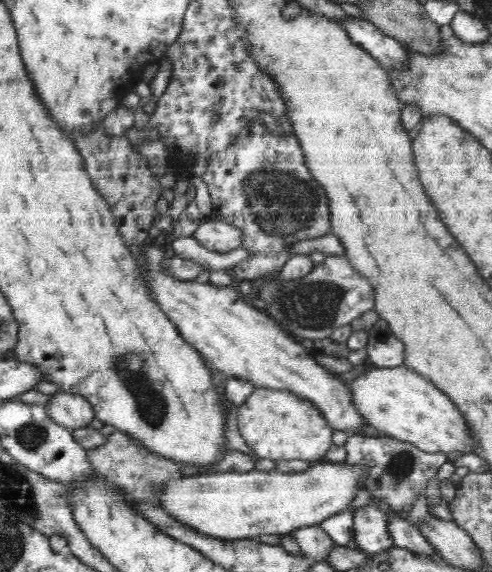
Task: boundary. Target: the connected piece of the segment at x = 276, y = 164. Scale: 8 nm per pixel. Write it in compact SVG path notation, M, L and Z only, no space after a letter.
M252 121L238 133L238 137L235 137L226 149L214 152L207 160L208 167L203 181L207 183L212 207L214 211L218 211L219 219L243 230L246 237L238 248L250 250L250 257L233 267L232 276L237 283L262 281L280 275L287 259L296 254L289 250L290 244L301 244L306 239L312 240L331 233L331 211L326 201L326 193L310 176L310 171L305 165L304 153L294 133L276 137L264 125Z

